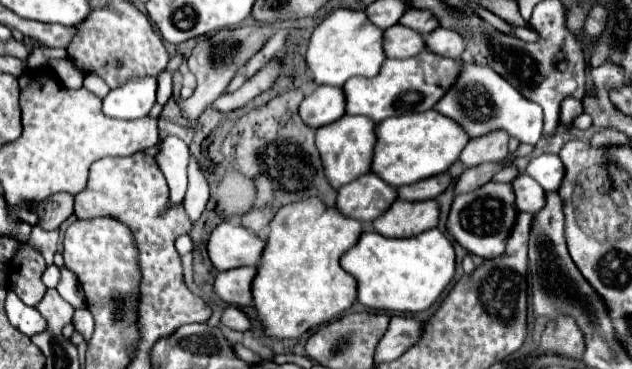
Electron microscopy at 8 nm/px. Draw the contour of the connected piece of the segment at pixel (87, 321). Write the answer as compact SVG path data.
M87 308L76 309L76 311L73 316L72 324L75 330L81 333L86 342L88 342L94 330L93 317Z

